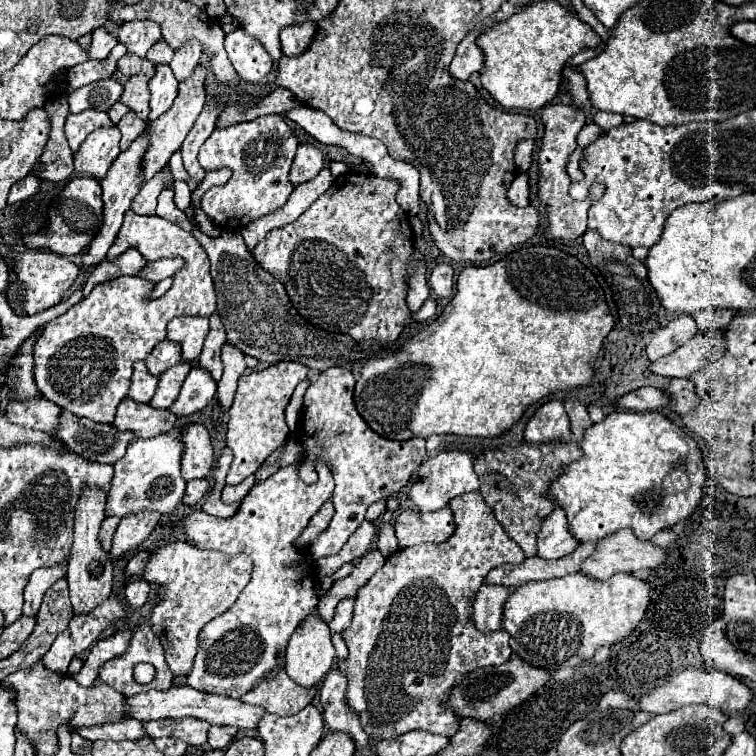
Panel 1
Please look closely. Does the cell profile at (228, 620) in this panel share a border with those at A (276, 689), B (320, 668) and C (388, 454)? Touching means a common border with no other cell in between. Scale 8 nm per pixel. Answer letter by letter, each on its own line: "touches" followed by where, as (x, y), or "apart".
A: touches (259, 682)
B: touches (291, 635)
C: touches (317, 474)

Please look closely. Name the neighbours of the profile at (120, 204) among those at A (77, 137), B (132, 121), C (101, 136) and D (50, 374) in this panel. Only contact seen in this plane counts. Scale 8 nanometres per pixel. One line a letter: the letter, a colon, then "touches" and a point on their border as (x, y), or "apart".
A: apart
B: touches (133, 141)
C: touches (111, 165)
D: touches (117, 233)

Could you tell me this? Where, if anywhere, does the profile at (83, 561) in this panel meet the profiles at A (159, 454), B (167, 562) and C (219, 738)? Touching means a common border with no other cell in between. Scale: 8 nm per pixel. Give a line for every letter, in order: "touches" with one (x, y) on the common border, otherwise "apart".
A: touches (104, 505)
B: apart
C: apart

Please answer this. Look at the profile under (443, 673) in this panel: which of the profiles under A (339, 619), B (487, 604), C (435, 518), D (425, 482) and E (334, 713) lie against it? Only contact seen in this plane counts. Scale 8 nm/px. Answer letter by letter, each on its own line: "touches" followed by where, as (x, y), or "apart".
A: touches (351, 616)
B: touches (472, 619)
C: touches (442, 541)
D: touches (461, 494)
E: touches (349, 705)

